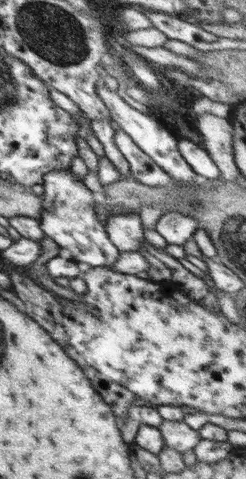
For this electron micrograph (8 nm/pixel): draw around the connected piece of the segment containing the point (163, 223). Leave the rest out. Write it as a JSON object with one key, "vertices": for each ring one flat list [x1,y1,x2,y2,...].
{"vertices":[[170,211,163,213,158,219,155,229,168,244,182,246,192,238,198,229,198,222,190,215]]}

